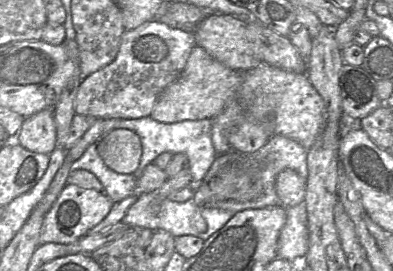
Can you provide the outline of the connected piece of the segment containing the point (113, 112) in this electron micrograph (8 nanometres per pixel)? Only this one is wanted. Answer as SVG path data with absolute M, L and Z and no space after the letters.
M157 19L125 30L116 58L82 80L75 98L75 113L98 119L151 116L159 95L180 76L196 45L193 32L172 28Z

